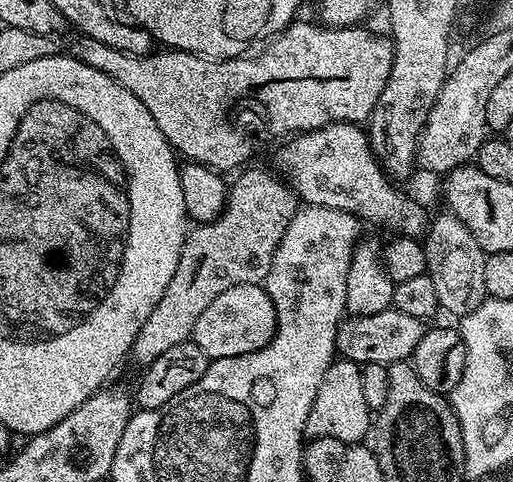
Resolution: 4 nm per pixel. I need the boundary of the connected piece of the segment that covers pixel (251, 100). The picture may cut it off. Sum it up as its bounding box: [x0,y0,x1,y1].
[73,22,395,172]

